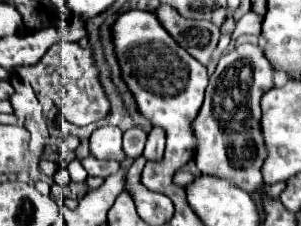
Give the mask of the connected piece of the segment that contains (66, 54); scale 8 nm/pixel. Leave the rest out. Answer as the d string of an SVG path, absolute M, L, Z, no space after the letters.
M58 41L34 67L20 67L18 77L28 81L36 91L46 93L50 99L60 99L60 115L74 125L88 125L108 115L108 99L98 83L98 71L92 63L92 51L76 43Z

